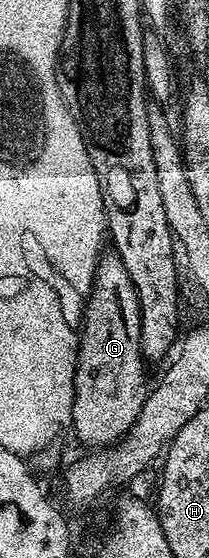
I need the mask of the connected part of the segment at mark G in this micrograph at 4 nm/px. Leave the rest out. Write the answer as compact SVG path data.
M107 251L102 254L95 268L95 278L91 284L91 294L87 296L87 304L83 306L83 320L81 328L78 330L79 335L79 354L75 360L75 394L73 395L73 411L71 412L70 428L75 429L75 437L83 445L88 445L88 450L102 451L108 447L114 446L131 430L137 415L141 415L141 407L145 403L149 392L149 381L143 374L145 362L143 352L141 351L141 307L137 303L137 291L133 287L133 279L129 279L129 271L125 271L125 263L121 263L118 253Z

